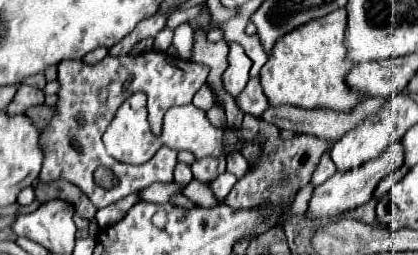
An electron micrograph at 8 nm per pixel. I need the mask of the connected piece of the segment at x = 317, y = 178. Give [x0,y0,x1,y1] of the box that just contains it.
[312,153,336,187]

